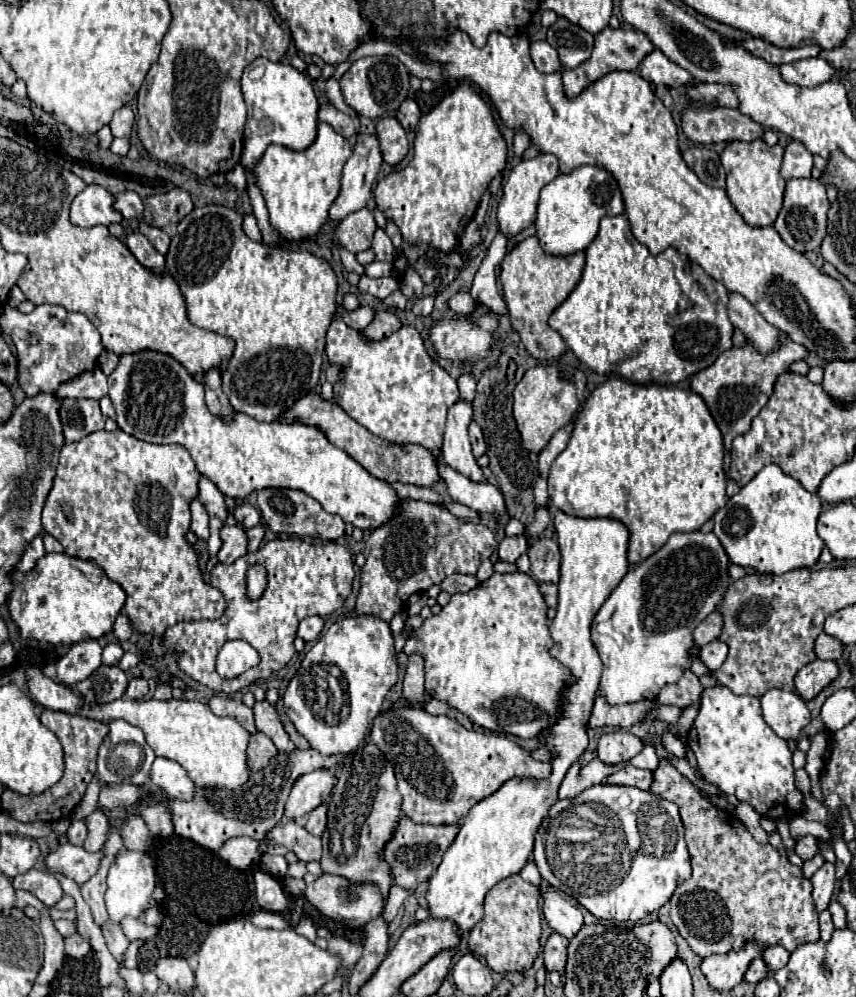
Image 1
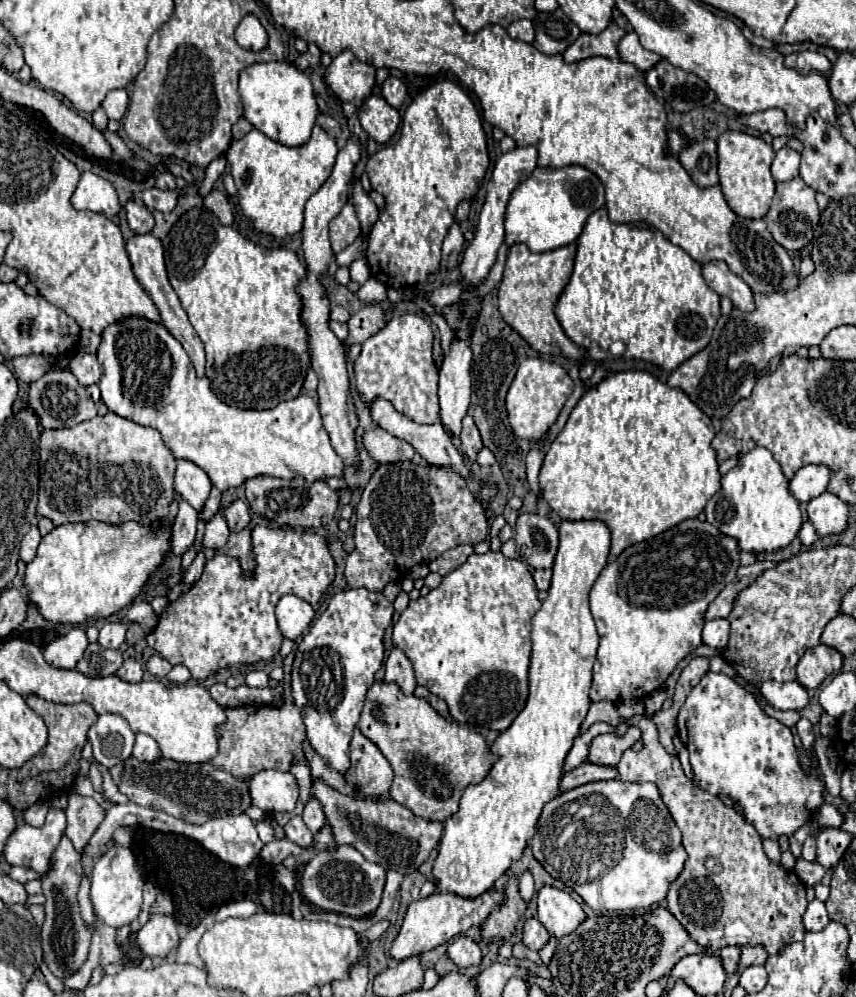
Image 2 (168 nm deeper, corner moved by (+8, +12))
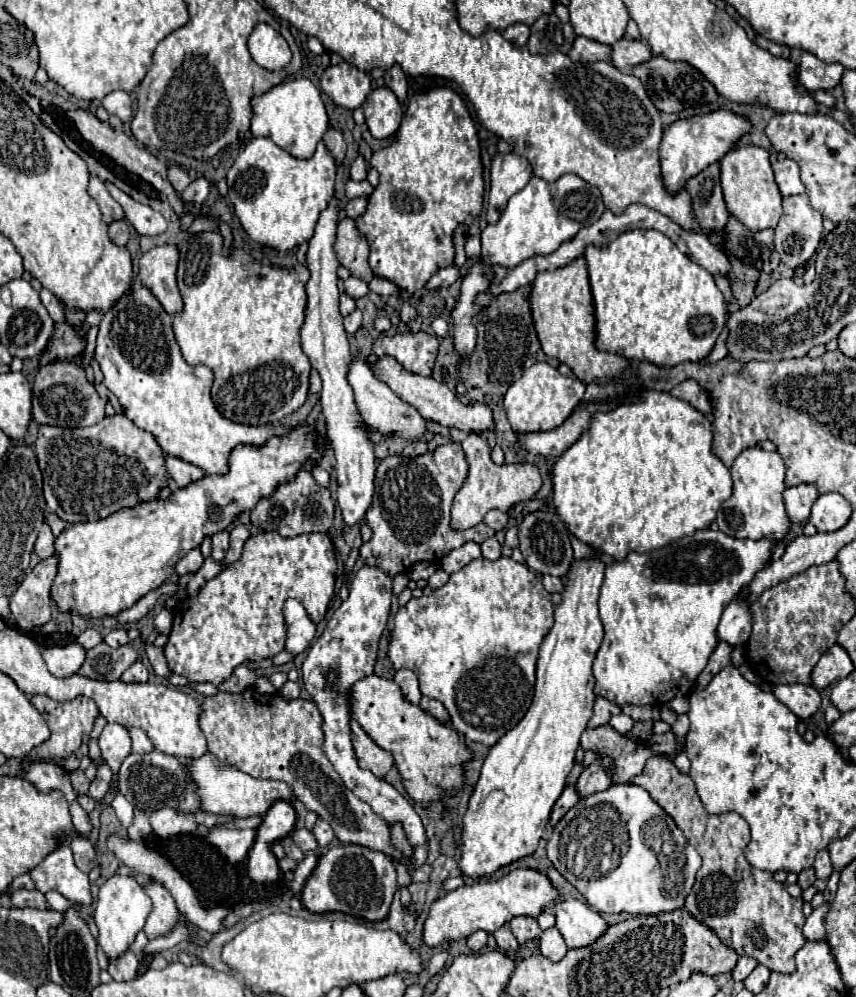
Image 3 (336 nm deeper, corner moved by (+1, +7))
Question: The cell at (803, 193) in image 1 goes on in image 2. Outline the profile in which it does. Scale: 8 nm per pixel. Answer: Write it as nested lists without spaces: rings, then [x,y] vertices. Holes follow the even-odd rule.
[[[801,176],[777,184],[777,192],[775,192],[773,204],[771,204],[771,208],[769,208],[767,216],[765,216],[765,222],[769,224],[769,230],[771,230],[773,238],[783,248],[787,248],[789,252],[791,250],[801,250],[803,246],[807,246],[813,240],[813,232],[815,232],[815,228],[819,224],[819,206],[815,202],[813,188],[809,188],[803,182]]]

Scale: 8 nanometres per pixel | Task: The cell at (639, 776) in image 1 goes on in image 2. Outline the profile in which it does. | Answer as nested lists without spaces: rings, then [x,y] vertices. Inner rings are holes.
[[[581,764],[579,768],[575,768],[573,772],[567,772],[561,780],[561,792],[565,790],[571,790],[575,786],[581,786],[581,784],[587,784],[587,782],[595,782],[595,780],[611,780],[611,778],[617,778],[617,766],[613,768],[605,768],[605,766],[599,766],[599,764]]]

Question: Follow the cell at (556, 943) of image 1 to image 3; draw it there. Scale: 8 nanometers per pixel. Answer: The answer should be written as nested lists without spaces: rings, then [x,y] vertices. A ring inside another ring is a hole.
[[[514,917],[508,925],[518,943],[530,943],[542,935],[542,929],[538,927],[534,917]]]

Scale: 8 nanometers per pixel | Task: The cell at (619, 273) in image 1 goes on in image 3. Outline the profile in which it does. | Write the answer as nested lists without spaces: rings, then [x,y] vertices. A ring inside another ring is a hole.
[[[636,229],[616,237],[606,249],[588,247],[586,263],[592,283],[596,313],[596,347],[616,353],[628,361],[650,361],[654,365],[678,365],[682,361],[702,361],[710,355],[718,335],[722,333],[726,303],[712,275],[680,253],[676,245],[660,231]]]

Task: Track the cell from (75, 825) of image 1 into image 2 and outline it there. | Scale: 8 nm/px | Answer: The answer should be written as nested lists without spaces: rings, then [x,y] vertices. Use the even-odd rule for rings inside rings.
[[[61,836],[53,856],[49,872],[41,878],[43,882],[43,894],[47,898],[45,902],[45,922],[41,926],[41,944],[43,944],[43,956],[49,964],[51,972],[63,980],[65,976],[73,974],[81,968],[81,964],[87,960],[89,944],[91,944],[91,932],[85,930],[83,918],[79,914],[77,906],[77,890],[79,882],[83,878],[83,866],[81,866],[81,854],[73,848],[71,840],[67,836]]]

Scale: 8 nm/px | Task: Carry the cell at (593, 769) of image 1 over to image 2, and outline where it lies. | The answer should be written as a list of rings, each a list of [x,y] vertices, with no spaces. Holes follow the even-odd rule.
[[[597,722],[597,724],[593,724],[587,732],[583,732],[583,734],[577,736],[577,740],[573,742],[573,748],[569,750],[569,754],[567,754],[567,758],[565,758],[565,764],[563,764],[563,770],[565,770],[565,772],[571,772],[571,770],[579,768],[579,766],[587,760],[591,740],[593,740],[595,736],[603,734],[605,728],[613,728],[613,726],[609,726],[609,724],[605,724],[605,722]]]

